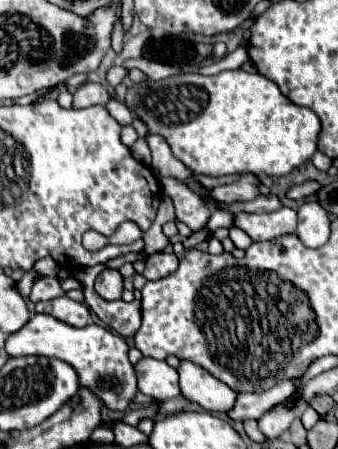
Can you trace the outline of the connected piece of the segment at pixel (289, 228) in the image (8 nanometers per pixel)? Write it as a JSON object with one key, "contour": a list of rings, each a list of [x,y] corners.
{"contour":[[[282,206],[274,212],[262,212],[262,214],[236,214],[234,224],[244,230],[254,242],[266,242],[274,240],[284,234],[296,232],[296,212],[292,208]]]}

